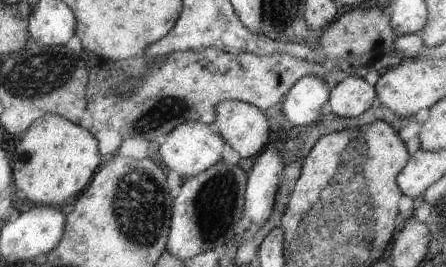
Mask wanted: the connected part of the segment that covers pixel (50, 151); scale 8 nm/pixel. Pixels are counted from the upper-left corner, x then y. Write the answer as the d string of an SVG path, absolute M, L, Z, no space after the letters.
M46 114L28 128L26 136L16 146L16 189L26 194L35 205L60 207L70 196L78 196L87 189L100 166L96 138L76 123L56 114Z

